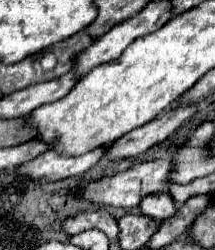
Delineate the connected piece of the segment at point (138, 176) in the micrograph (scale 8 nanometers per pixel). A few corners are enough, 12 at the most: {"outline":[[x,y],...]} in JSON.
{"outline":[[170,159],[136,163],[76,191],[122,209],[168,189]]}

